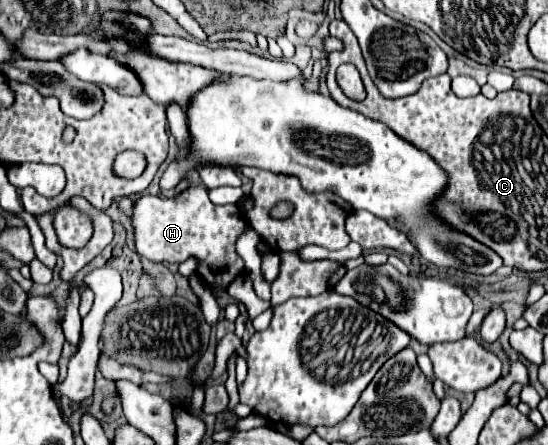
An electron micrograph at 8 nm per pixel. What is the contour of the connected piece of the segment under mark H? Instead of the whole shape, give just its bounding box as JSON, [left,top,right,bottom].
[133,185,245,289]

